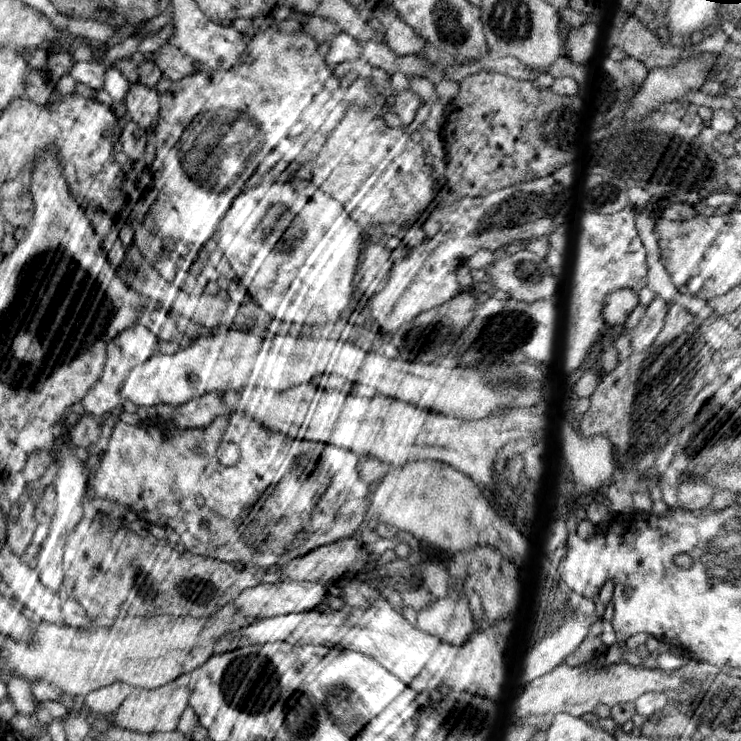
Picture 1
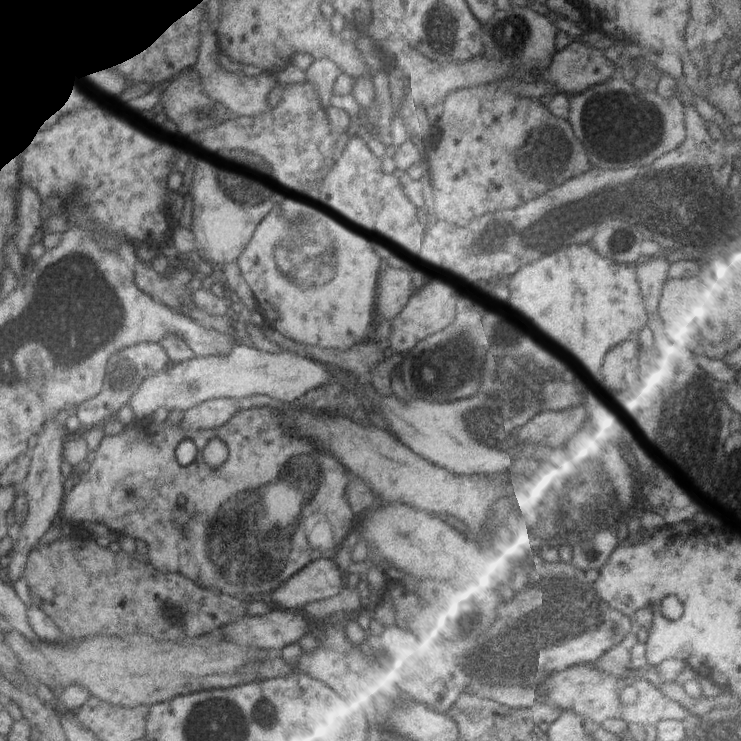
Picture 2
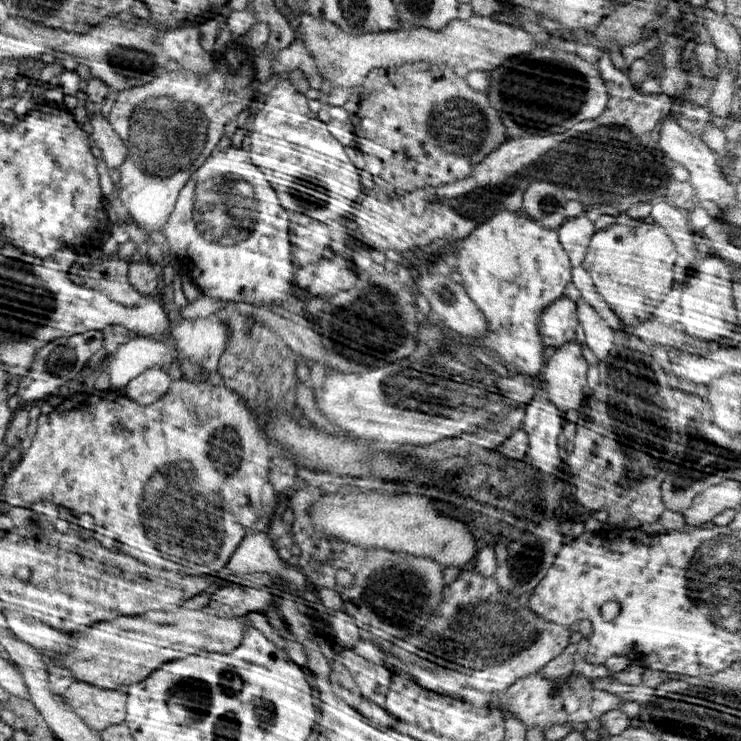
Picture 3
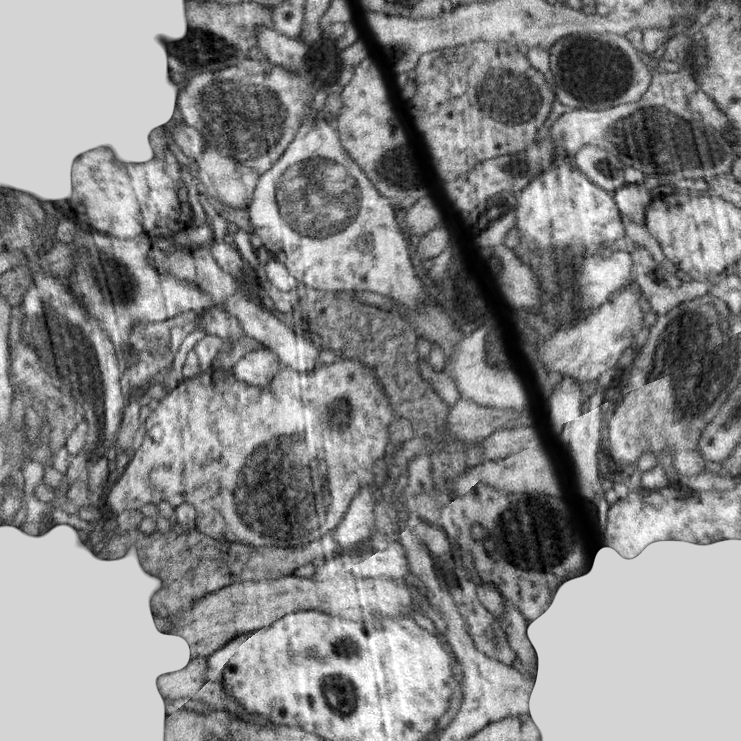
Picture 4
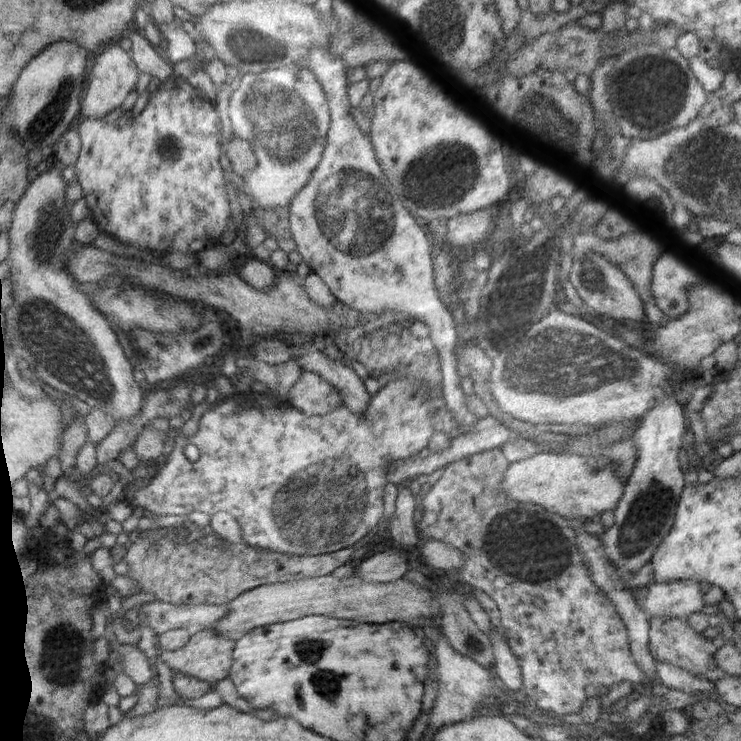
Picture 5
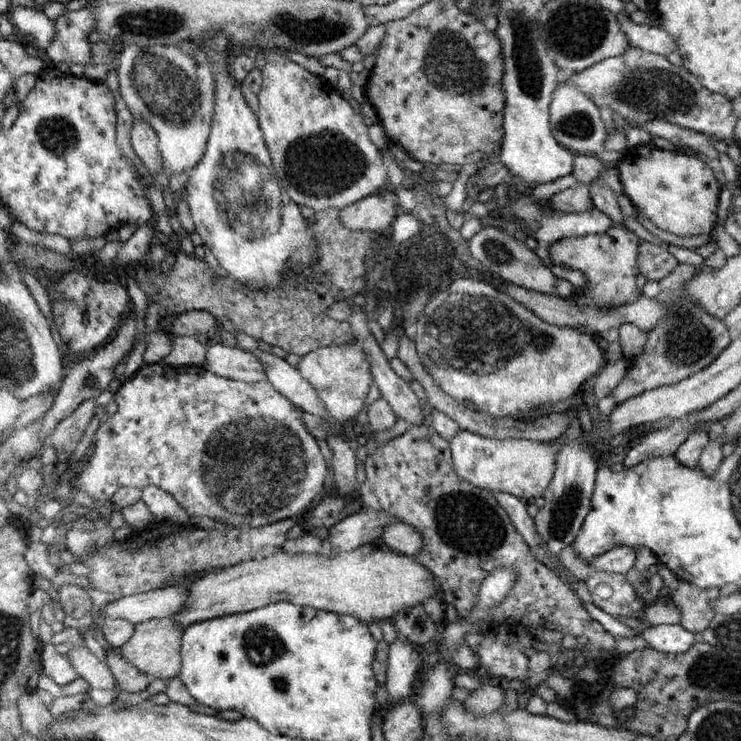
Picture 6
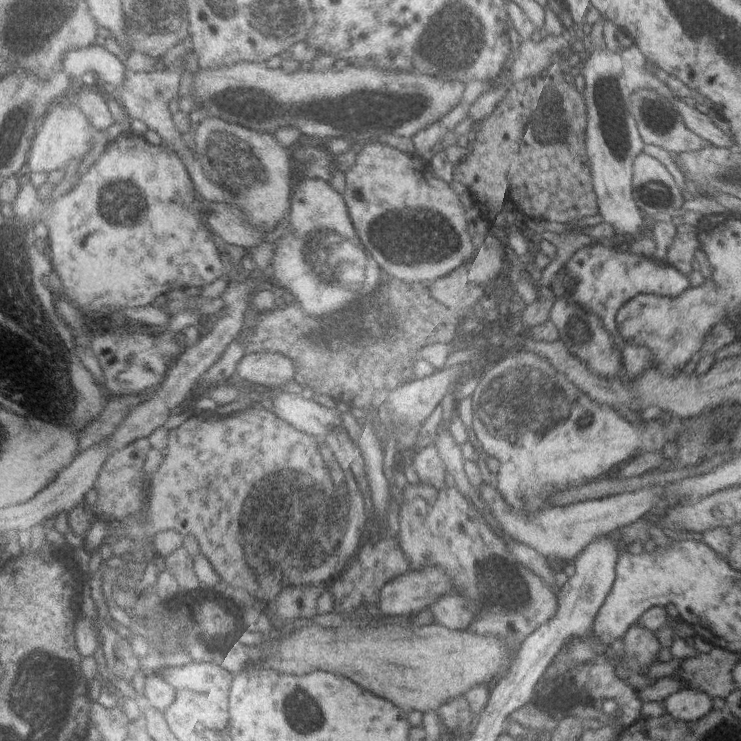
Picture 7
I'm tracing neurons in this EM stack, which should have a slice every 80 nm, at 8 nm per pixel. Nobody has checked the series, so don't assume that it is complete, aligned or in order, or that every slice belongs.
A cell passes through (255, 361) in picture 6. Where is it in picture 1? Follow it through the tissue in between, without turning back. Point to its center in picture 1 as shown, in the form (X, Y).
(196, 414)

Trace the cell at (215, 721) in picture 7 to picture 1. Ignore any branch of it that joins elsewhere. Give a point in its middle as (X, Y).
(163, 709)

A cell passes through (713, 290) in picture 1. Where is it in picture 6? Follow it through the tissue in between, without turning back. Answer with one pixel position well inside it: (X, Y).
(681, 194)

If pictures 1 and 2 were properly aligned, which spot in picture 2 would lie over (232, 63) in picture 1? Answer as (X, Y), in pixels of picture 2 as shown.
(245, 108)

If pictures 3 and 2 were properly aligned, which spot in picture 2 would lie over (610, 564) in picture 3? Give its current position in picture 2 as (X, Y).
(671, 558)

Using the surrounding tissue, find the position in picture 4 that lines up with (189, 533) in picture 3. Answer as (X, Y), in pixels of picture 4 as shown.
(286, 505)

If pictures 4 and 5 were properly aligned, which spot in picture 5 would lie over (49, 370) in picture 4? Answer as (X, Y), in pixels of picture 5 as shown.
(48, 370)

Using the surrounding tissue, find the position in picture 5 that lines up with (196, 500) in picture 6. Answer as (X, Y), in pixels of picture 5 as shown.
(264, 531)

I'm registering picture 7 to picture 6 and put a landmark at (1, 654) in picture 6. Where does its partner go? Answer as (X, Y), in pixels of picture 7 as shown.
(48, 703)

